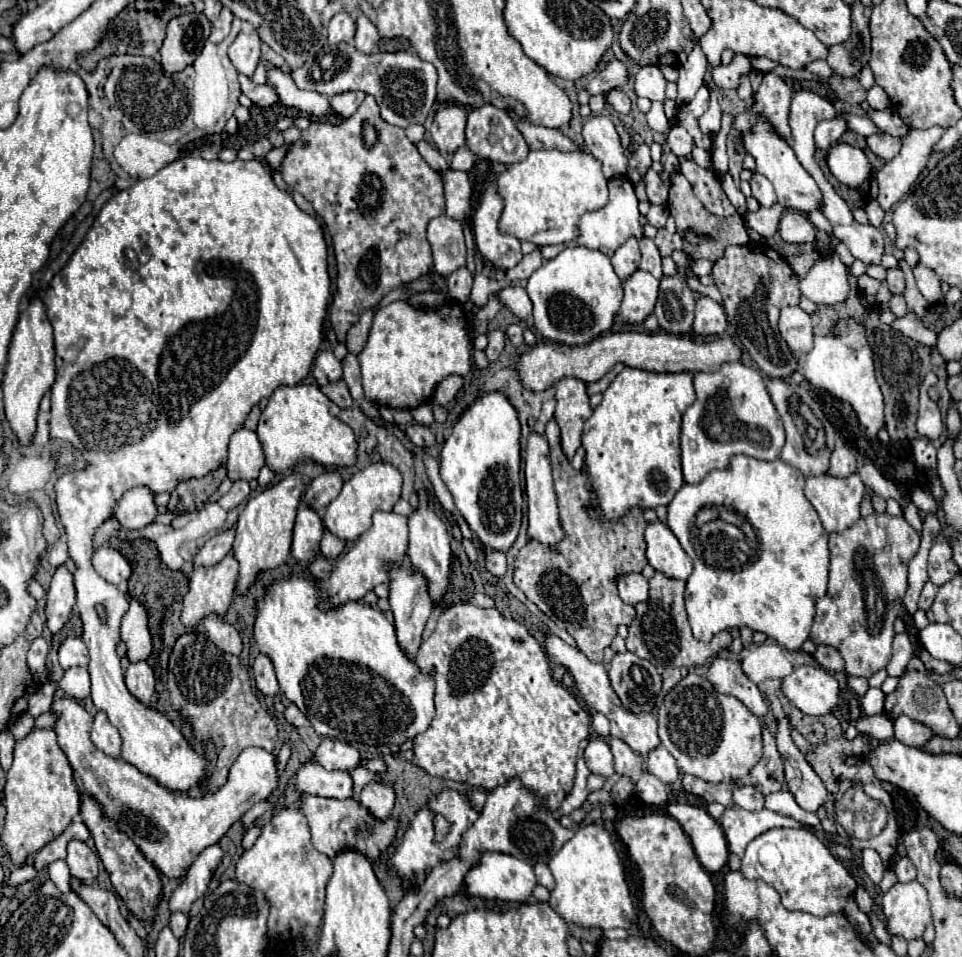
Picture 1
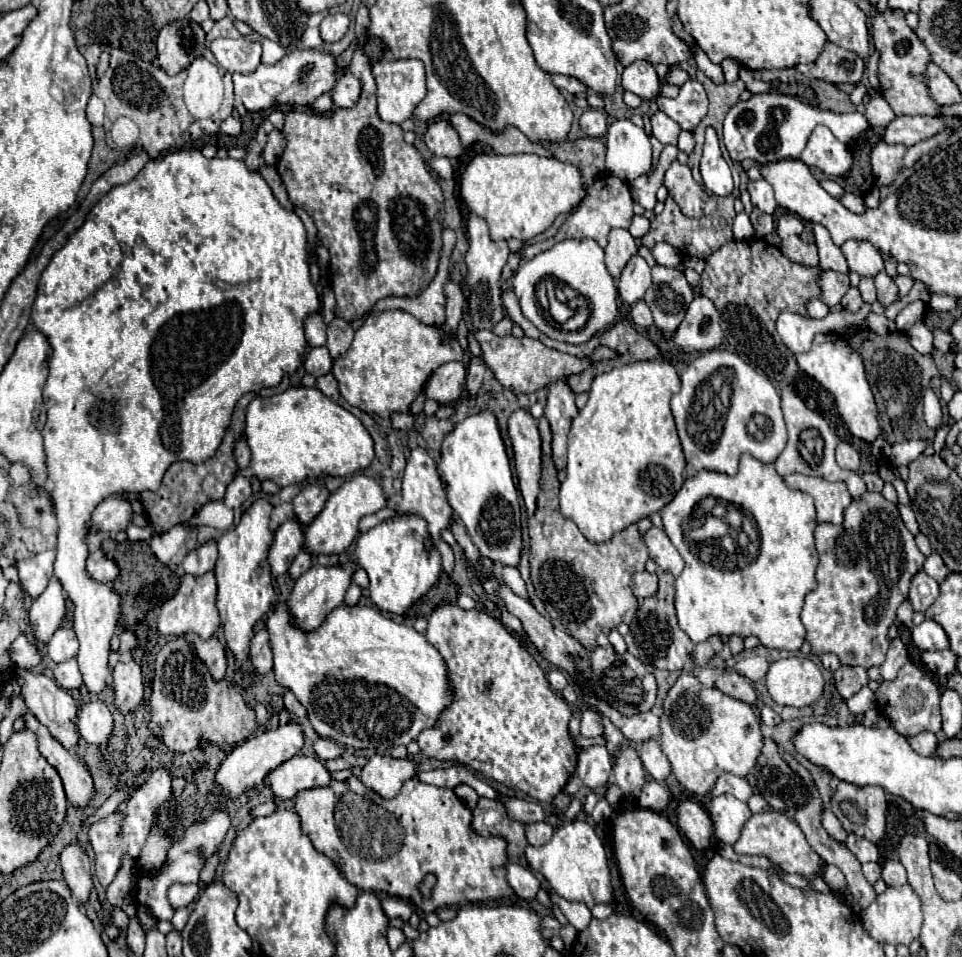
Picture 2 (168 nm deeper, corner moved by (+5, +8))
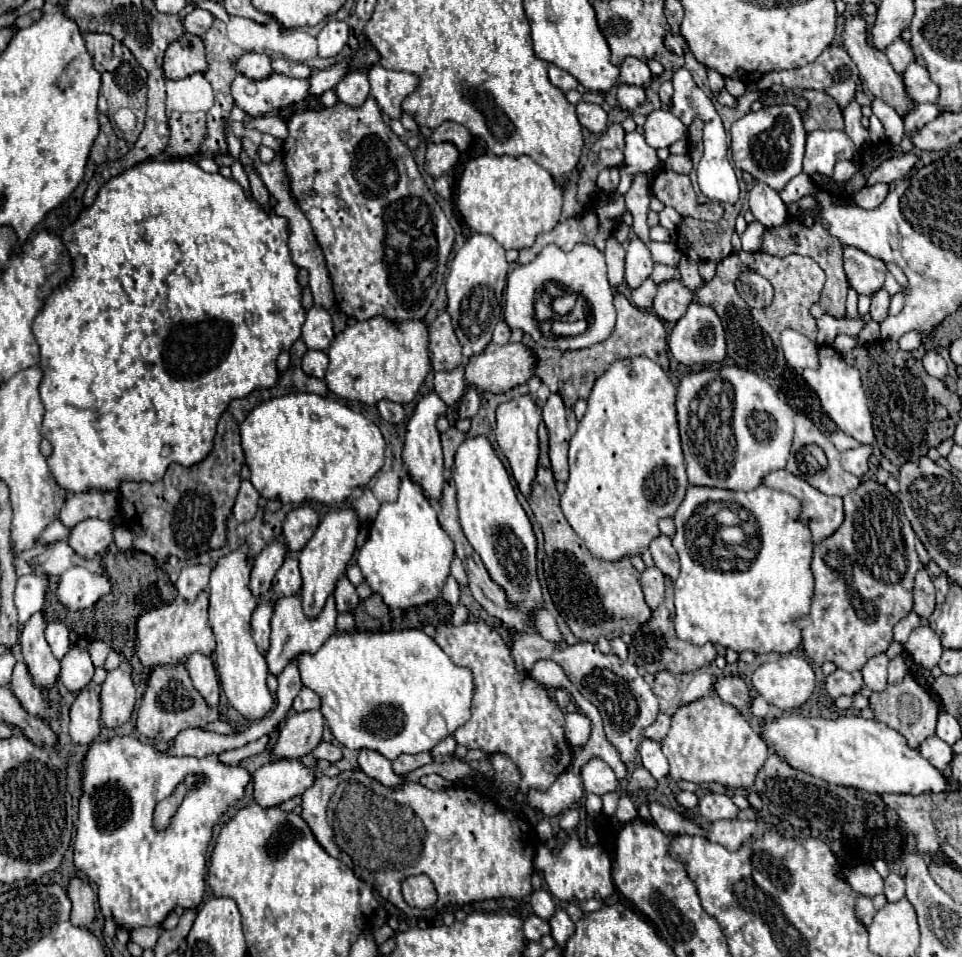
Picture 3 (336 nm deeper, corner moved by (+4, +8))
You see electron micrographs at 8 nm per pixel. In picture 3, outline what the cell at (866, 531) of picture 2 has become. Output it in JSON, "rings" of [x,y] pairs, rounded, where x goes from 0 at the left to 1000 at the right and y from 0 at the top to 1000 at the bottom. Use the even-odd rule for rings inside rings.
{"rings":[[[906,501],[896,503],[888,513],[877,517],[877,536],[879,542],[873,553],[865,561],[854,565],[854,569],[846,569],[846,622],[842,641],[827,647],[825,651],[834,661],[836,682],[844,693],[854,695],[857,691],[865,691],[877,701],[892,701],[904,687],[923,678],[923,674],[927,672],[927,655],[948,638],[950,601],[958,592],[958,588],[952,580],[952,559],[940,538],[938,526],[919,507]]]}

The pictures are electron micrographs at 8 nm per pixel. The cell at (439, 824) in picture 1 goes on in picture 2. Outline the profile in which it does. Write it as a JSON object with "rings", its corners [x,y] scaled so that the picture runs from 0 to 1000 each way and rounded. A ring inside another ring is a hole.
{"rings":[[[365,812],[357,818],[346,816],[346,822],[313,827],[307,833],[307,847],[311,850],[315,870],[323,877],[325,885],[340,893],[361,916],[361,921],[373,929],[415,935],[419,939],[429,941],[442,954],[467,946],[510,941],[533,933],[525,921],[525,912],[521,912],[521,904],[527,900],[525,877],[500,875],[496,870],[490,870],[490,847],[471,829],[471,824],[444,820],[438,814],[429,812],[419,818],[413,833],[400,837],[392,829],[381,824],[371,812]],[[444,912],[454,914],[454,923],[450,927],[448,937],[440,937],[436,931],[436,925],[440,923]]]}

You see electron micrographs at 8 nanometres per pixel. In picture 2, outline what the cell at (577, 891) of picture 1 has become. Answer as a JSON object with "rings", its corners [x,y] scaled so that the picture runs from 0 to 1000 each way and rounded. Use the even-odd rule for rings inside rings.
{"rings":[[[591,858],[583,862],[569,883],[550,883],[546,887],[546,896],[550,904],[560,910],[585,939],[608,944],[612,950],[621,944],[635,944],[637,929],[629,885],[610,858]]]}

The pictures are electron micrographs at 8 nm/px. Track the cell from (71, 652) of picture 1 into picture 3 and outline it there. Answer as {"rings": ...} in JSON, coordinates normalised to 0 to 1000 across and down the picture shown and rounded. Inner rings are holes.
{"rings":[[[50,651],[48,657],[46,657],[48,670],[50,670],[58,689],[64,689],[73,680],[71,661],[73,661],[73,657],[67,651]]]}

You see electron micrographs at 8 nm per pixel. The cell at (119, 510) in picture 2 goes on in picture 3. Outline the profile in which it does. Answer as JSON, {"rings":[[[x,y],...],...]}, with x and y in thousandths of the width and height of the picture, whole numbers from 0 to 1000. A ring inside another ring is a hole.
{"rings":[[[89,542],[75,551],[71,569],[75,576],[87,584],[98,584],[100,580],[108,578],[112,569],[116,567],[119,553],[114,544],[104,544],[104,542]]]}

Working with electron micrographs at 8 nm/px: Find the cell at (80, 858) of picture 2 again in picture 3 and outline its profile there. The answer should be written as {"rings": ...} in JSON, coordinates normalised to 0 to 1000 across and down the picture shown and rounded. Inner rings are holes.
{"rings":[[[75,918],[73,927],[71,927],[71,939],[75,941],[75,954],[73,954],[73,962],[79,969],[94,969],[94,964],[98,962],[100,956],[100,937],[98,931],[94,927],[94,923],[89,918]]]}

